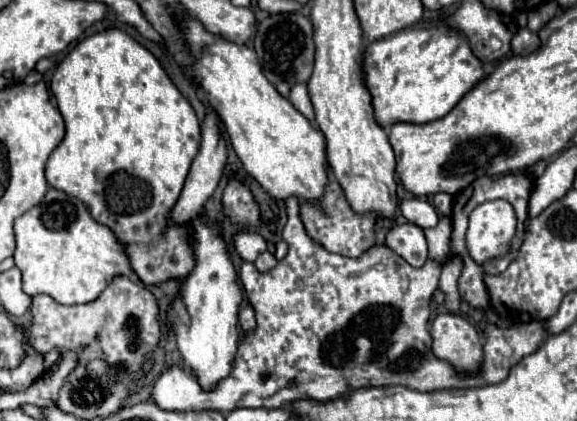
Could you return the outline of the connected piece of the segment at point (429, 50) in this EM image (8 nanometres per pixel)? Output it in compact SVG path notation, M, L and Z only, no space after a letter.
M434 21L372 41L362 55L362 75L372 95L376 123L390 127L394 121L420 125L444 117L484 77L484 71L462 35Z

